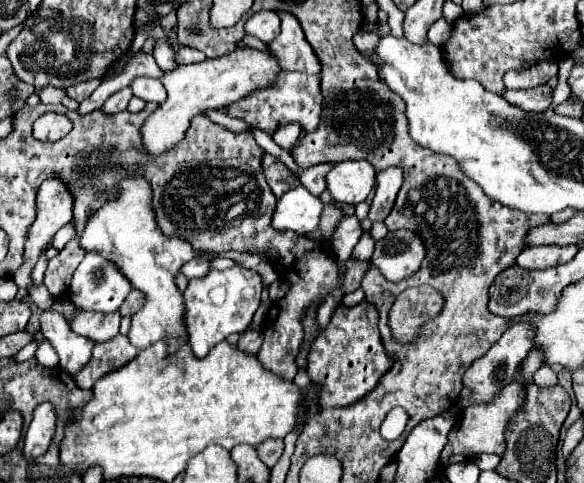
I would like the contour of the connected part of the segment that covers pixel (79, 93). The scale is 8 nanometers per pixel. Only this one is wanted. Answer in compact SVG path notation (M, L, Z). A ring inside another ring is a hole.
M95 79L95 81L87 81L87 83L77 83L77 85L72 85L65 89L65 93L71 97L71 99L75 99L75 101L83 101L83 99L87 99L97 87L99 87L99 79Z

